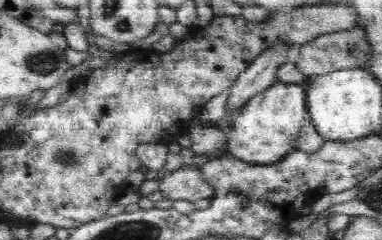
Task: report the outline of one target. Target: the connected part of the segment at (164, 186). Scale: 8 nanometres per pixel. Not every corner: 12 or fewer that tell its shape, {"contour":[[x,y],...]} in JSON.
{"contour":[[198,167],[165,173],[158,189],[163,200],[214,197]]}

